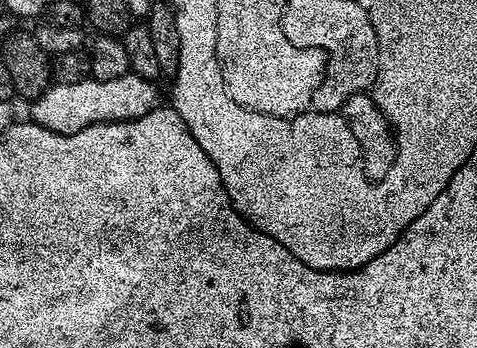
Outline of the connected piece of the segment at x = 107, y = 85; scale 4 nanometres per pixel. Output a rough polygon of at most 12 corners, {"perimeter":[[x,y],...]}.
{"perimeter":[[134,73],[52,82],[30,122],[62,135],[140,119],[157,106]]}

